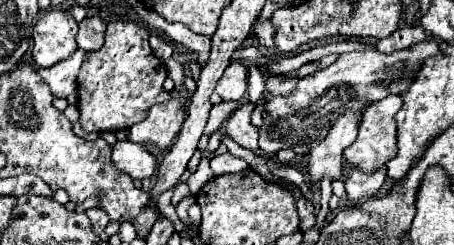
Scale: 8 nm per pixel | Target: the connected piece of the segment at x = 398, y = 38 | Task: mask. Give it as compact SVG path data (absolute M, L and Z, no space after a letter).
M401 26L401 28L397 28L391 36L379 40L379 42L377 42L377 50L383 52L383 54L391 54L391 52L395 52L395 50L405 50L405 48L411 46L411 44L423 42L425 38L427 38L427 34L421 30L421 26L417 26L417 28Z

